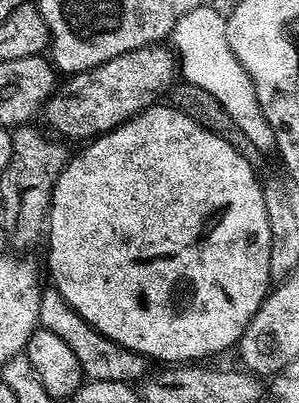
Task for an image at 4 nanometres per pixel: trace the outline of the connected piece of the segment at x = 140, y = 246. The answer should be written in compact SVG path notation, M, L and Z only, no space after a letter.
M156 105L147 107L139 115L135 115L128 123L122 123L120 127L114 127L112 131L107 131L88 142L87 147L80 155L72 154L67 161L67 168L63 170L57 177L55 188L51 194L51 209L45 220L45 244L47 243L47 267L51 270L51 279L54 290L61 293L61 297L65 297L65 301L69 301L69 305L77 312L85 321L89 321L89 325L93 325L93 329L97 329L105 337L109 337L113 341L117 341L117 345L121 345L130 351L136 351L138 355L146 355L148 360L155 361L160 359L163 365L187 365L192 361L207 361L210 355L219 355L226 347L234 348L238 344L243 330L249 325L249 321L257 313L257 309L263 304L263 298L267 295L269 284L272 282L270 277L270 231L269 220L266 216L265 197L263 196L263 186L261 179L255 176L255 171L251 168L251 163L230 143L227 139L222 139L222 134L205 129L201 125L197 125L197 121L193 121L189 117L185 117L185 113L181 113L176 107L170 105Z

